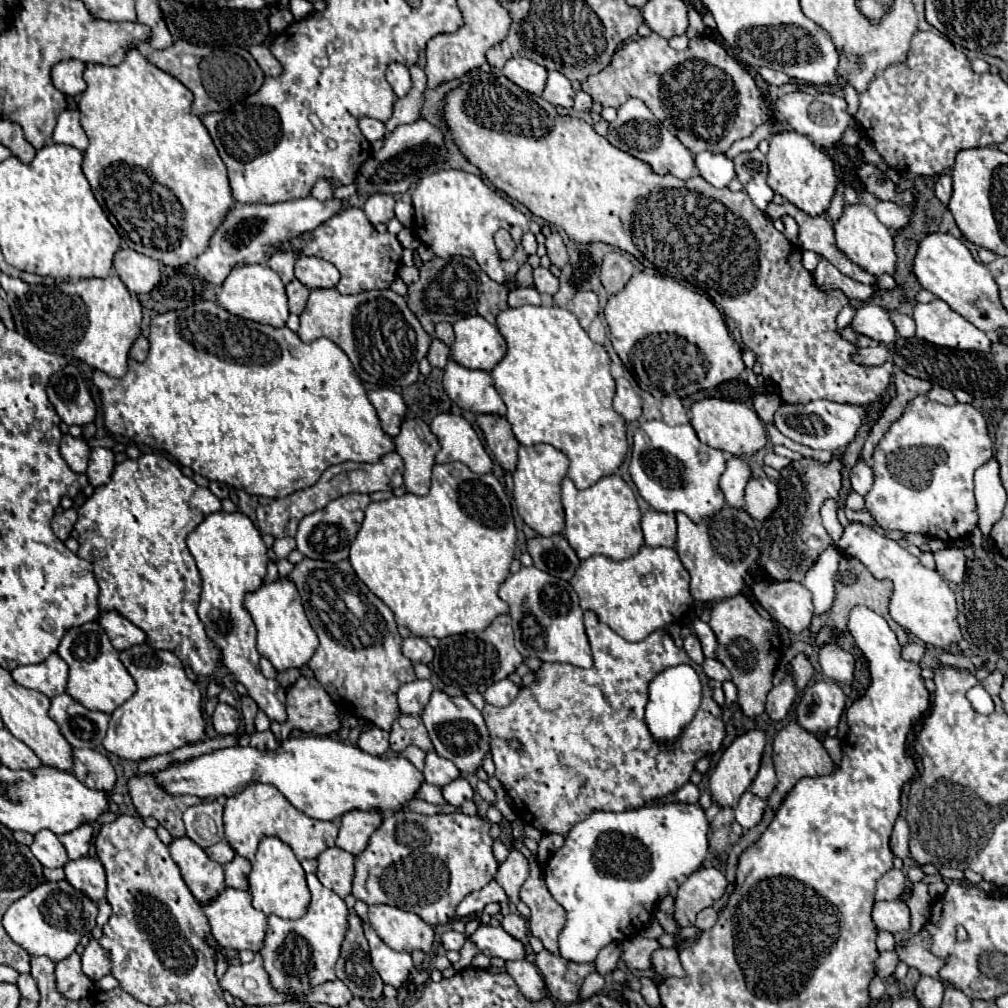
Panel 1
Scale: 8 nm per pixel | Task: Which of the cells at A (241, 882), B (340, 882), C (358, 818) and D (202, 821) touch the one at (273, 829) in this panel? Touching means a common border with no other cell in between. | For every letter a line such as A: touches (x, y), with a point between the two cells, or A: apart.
A: touches (243, 857)
B: touches (325, 850)
C: touches (337, 834)
D: touches (222, 820)

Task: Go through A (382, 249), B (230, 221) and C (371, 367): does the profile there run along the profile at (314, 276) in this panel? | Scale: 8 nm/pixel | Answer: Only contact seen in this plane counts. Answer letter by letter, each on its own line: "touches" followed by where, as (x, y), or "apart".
A: touches (325, 260)
B: apart
C: touches (323, 288)

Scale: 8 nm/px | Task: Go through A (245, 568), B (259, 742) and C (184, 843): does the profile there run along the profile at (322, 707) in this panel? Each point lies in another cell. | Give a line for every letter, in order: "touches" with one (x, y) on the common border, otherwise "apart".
A: touches (284, 709)
B: touches (274, 736)
C: apart

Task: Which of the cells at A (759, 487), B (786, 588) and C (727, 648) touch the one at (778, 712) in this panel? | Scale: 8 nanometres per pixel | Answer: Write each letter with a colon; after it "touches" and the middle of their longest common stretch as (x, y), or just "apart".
A: apart
B: apart
C: touches (766, 698)

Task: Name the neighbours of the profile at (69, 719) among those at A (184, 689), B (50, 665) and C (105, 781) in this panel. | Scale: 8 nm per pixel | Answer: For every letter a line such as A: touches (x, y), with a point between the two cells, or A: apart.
A: touches (106, 730)
B: touches (57, 694)
C: touches (84, 748)

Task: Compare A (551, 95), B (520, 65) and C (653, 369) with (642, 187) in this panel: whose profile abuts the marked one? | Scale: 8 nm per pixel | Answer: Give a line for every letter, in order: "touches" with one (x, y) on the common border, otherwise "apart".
A: touches (548, 102)
B: touches (519, 86)
C: touches (685, 284)

